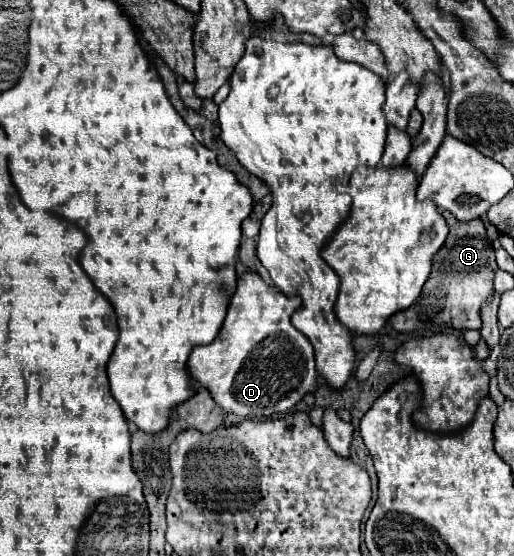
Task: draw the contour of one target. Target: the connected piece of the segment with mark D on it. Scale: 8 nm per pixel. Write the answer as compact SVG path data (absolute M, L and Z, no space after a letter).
M242 272L238 276L236 292L230 298L224 324L212 344L196 346L188 358L188 372L200 386L204 386L212 400L230 414L240 418L270 418L274 414L288 412L306 394L318 390L318 372L314 362L314 348L292 324L290 316L300 308L298 296L284 296L282 292L268 286L258 274Z

